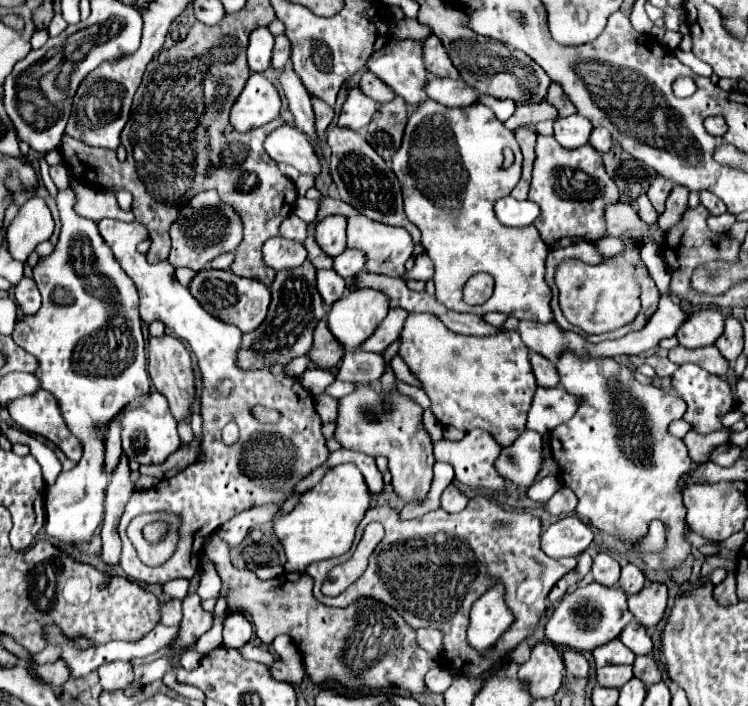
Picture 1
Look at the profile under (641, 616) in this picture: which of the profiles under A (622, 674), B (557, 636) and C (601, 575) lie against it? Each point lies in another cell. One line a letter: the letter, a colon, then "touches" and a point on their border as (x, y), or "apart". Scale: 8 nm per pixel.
A: apart
B: touches (629, 608)
C: apart

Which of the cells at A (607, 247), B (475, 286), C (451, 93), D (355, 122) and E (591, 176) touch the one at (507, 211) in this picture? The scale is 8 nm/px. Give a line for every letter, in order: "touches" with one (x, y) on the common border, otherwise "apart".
A: apart
B: apart
C: apart
D: apart
E: touches (539, 208)

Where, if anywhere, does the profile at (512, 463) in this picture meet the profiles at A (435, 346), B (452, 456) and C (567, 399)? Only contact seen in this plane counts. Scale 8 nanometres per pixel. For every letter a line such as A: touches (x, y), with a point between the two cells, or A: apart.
A: touches (515, 439)
B: touches (495, 467)
C: touches (535, 431)

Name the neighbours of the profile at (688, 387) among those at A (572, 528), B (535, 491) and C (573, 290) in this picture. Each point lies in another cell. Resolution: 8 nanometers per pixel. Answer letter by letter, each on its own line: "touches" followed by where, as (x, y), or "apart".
A: apart
B: apart
C: apart

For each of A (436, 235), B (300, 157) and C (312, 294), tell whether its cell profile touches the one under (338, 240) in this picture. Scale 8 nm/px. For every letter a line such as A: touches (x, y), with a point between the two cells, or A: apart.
A: apart
B: apart
C: apart

